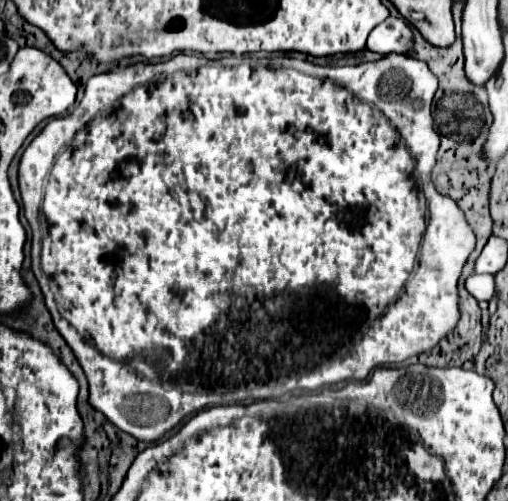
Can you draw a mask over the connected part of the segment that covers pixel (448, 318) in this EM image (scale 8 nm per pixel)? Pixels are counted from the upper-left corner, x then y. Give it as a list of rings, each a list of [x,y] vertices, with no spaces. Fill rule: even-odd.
[[[389,53],[389,55],[385,55],[385,57],[383,57],[383,59],[379,59],[379,60],[377,60],[377,61],[367,61],[367,63],[359,63],[359,64],[357,64],[357,65],[347,65],[347,66],[341,66],[341,67],[334,67],[334,66],[329,66],[329,65],[325,65],[325,66],[321,66],[321,65],[316,65],[316,64],[314,64],[314,63],[312,63],[312,62],[309,62],[309,61],[307,61],[307,60],[301,60],[301,59],[297,59],[297,58],[292,58],[292,57],[289,57],[289,56],[286,56],[286,55],[283,55],[283,54],[279,54],[279,55],[275,55],[275,56],[264,56],[264,57],[259,57],[259,58],[255,58],[255,56],[246,56],[246,57],[244,57],[244,58],[242,58],[242,59],[239,59],[239,57],[233,57],[233,55],[231,55],[231,57],[223,57],[223,59],[217,59],[217,61],[209,61],[209,59],[197,59],[197,57],[189,57],[189,55],[175,55],[175,57],[173,57],[173,59],[169,59],[169,61],[163,61],[163,63],[157,63],[157,65],[141,65],[141,63],[139,63],[139,65],[133,65],[133,67],[127,67],[127,69],[117,69],[117,71],[111,71],[111,73],[101,73],[101,75],[93,75],[93,77],[91,77],[91,79],[89,79],[89,81],[87,81],[87,87],[85,87],[85,95],[83,95],[83,99],[81,99],[81,103],[79,103],[79,105],[77,105],[77,107],[75,107],[75,109],[73,109],[73,111],[71,111],[71,113],[67,113],[67,115],[65,115],[65,117],[57,117],[57,119],[51,119],[51,121],[49,121],[49,123],[47,123],[47,125],[45,125],[45,129],[43,129],[43,131],[41,131],[41,133],[39,133],[39,135],[37,135],[37,137],[35,137],[35,139],[33,139],[33,141],[31,141],[31,143],[29,143],[29,147],[27,147],[27,149],[25,149],[25,151],[23,151],[23,157],[21,157],[21,163],[19,163],[19,189],[21,189],[21,199],[23,199],[23,209],[25,209],[25,217],[27,217],[27,221],[29,221],[29,225],[31,225],[31,229],[33,229],[33,227],[35,227],[35,231],[37,231],[37,233],[39,233],[39,237],[35,237],[35,235],[37,235],[37,233],[35,233],[35,231],[33,231],[33,251],[31,251],[31,257],[33,257],[33,261],[31,261],[31,269],[33,269],[33,273],[35,273],[35,277],[37,277],[37,281],[39,281],[39,285],[41,285],[41,291],[43,291],[43,295],[45,295],[45,303],[47,303],[47,309],[49,309],[49,311],[51,311],[51,316],[52,316],[52,320],[53,320],[53,324],[54,324],[54,325],[55,325],[55,328],[56,328],[56,329],[57,329],[57,331],[59,331],[59,333],[60,333],[60,334],[61,334],[61,335],[63,335],[63,338],[64,338],[64,339],[65,339],[65,341],[66,341],[66,342],[67,342],[67,344],[68,344],[68,345],[69,345],[69,347],[71,347],[71,349],[73,349],[73,353],[75,353],[75,355],[77,355],[77,359],[79,359],[79,363],[81,363],[81,367],[83,367],[83,371],[85,371],[85,375],[87,375],[87,379],[89,379],[89,403],[91,403],[91,405],[93,405],[93,407],[95,407],[95,409],[97,409],[97,411],[101,411],[101,413],[103,413],[103,415],[105,415],[105,417],[107,417],[107,419],[109,419],[109,421],[111,421],[111,423],[113,423],[113,425],[117,425],[117,427],[119,427],[119,429],[121,429],[121,431],[125,431],[125,433],[129,433],[129,435],[133,435],[133,437],[137,437],[137,439],[141,439],[141,441],[153,441],[153,439],[159,439],[159,437],[161,437],[161,435],[165,435],[165,433],[167,433],[167,431],[169,431],[169,429],[171,429],[171,427],[175,427],[175,425],[177,425],[177,423],[179,423],[179,421],[181,421],[181,419],[183,419],[183,417],[187,417],[187,415],[191,415],[191,413],[197,413],[197,411],[199,411],[199,409],[205,409],[205,407],[213,407],[213,405],[235,405],[235,403],[241,403],[241,401],[245,401],[245,399],[279,399],[279,397],[283,397],[283,395],[287,395],[287,393],[289,393],[289,391],[293,391],[293,389],[297,389],[297,385],[299,385],[299,377],[301,377],[301,375],[303,375],[303,381],[301,381],[301,389],[307,389],[307,391],[315,391],[315,389],[319,389],[319,387],[323,387],[323,385],[331,385],[331,383],[339,383],[339,381],[349,381],[349,379],[365,379],[365,377],[367,377],[367,375],[369,375],[369,373],[371,373],[371,369],[375,369],[375,367],[379,367],[379,365],[385,365],[385,363],[401,363],[401,361],[405,361],[405,359],[409,359],[409,357],[413,357],[413,355],[419,355],[419,353],[425,353],[425,351],[431,351],[431,349],[433,349],[433,347],[435,347],[435,345],[437,345],[437,343],[439,343],[439,341],[441,341],[441,337],[445,337],[445,335],[447,335],[447,333],[449,333],[449,331],[451,331],[451,329],[453,329],[453,327],[455,327],[455,325],[457,325],[457,319],[459,319],[459,307],[457,307],[457,301],[459,301],[459,299],[457,299],[457,281],[459,281],[459,275],[457,275],[457,273],[461,273],[461,269],[463,269],[463,265],[465,265],[465,261],[467,261],[467,257],[469,257],[469,255],[471,255],[471,251],[473,251],[473,247],[475,247],[475,235],[473,235],[473,229],[471,229],[471,227],[469,227],[469,223],[467,223],[467,221],[465,221],[465,215],[463,215],[463,211],[461,211],[461,209],[459,209],[459,207],[457,207],[457,203],[453,203],[453,201],[451,201],[451,199],[449,199],[449,197],[441,197],[441,195],[439,195],[439,193],[437,193],[437,191],[435,191],[435,187],[433,187],[433,183],[431,183],[431,171],[433,171],[433,167],[435,167],[435,161],[437,161],[437,149],[439,149],[439,135],[437,135],[437,133],[435,133],[435,131],[433,131],[433,115],[432,115],[432,104],[433,104],[433,98],[434,98],[434,95],[435,95],[435,93],[436,93],[436,91],[437,91],[437,89],[438,89],[438,79],[437,79],[437,77],[435,77],[435,75],[433,75],[433,73],[431,73],[431,71],[430,71],[430,69],[429,69],[429,67],[428,67],[428,66],[427,66],[427,64],[426,64],[426,63],[425,63],[425,62],[423,62],[423,61],[419,61],[419,60],[417,60],[417,59],[415,59],[415,58],[413,58],[413,57],[407,57],[407,55],[399,55],[399,53]],[[417,184],[419,184],[419,185],[421,185],[421,189],[423,189],[423,195],[425,195],[425,199],[427,199],[427,207],[429,207],[429,223],[427,223],[427,231],[425,231],[425,237],[423,237],[423,217],[425,217],[425,207],[423,207],[423,205],[421,205],[421,199],[419,199],[419,191],[417,191]],[[343,337],[352,337],[352,339],[351,339],[351,342],[352,342],[352,349],[351,349],[351,353],[349,353],[349,355],[345,355],[345,357],[343,357]]]

